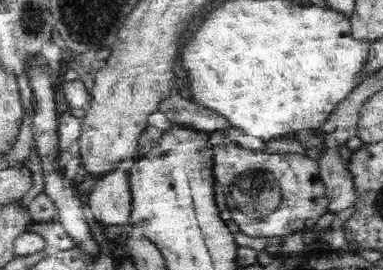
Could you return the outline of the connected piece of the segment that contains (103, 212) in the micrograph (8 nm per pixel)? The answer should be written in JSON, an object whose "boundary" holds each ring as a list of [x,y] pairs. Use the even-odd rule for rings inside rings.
{"boundary":[[[138,158],[120,164],[110,173],[95,180],[87,195],[89,213],[101,225],[124,225],[132,211],[132,192],[128,187],[129,164]]]}

